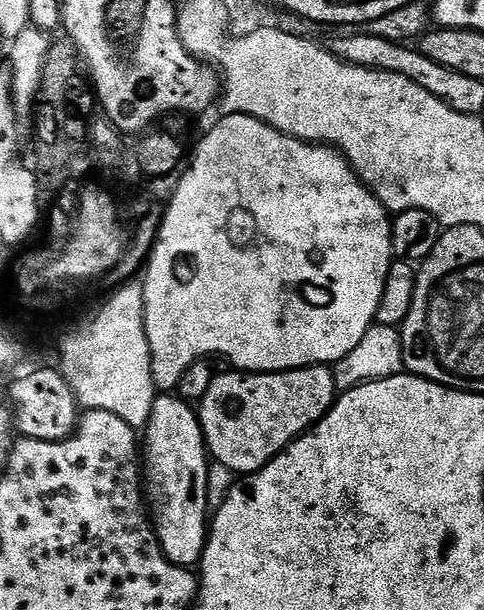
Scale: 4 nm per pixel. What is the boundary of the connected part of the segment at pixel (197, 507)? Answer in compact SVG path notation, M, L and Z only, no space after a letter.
M160 394L157 395L154 406L150 410L150 418L148 419L148 427L146 429L148 435L148 448L146 444L146 455L142 460L142 476L146 481L146 500L150 505L150 519L155 527L156 536L160 540L162 550L166 554L166 558L170 562L174 562L183 568L192 568L199 565L200 557L204 555L204 543L208 541L208 530L210 524L210 513L208 511L208 503L206 502L206 478L208 477L208 465L210 463L210 453L204 442L204 432L200 428L200 417L197 409L193 407L189 401L181 398L176 394Z

